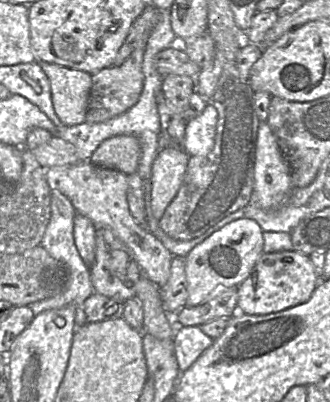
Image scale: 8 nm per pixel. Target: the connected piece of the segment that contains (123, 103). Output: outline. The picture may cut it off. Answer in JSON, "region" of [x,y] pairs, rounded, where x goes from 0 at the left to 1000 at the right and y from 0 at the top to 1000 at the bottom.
{"region":[[[415,112],[397,137],[364,164],[315,169],[279,187],[279,216],[261,279],[261,306],[306,306],[373,284],[406,264],[433,224],[430,162],[445,114]]]}

